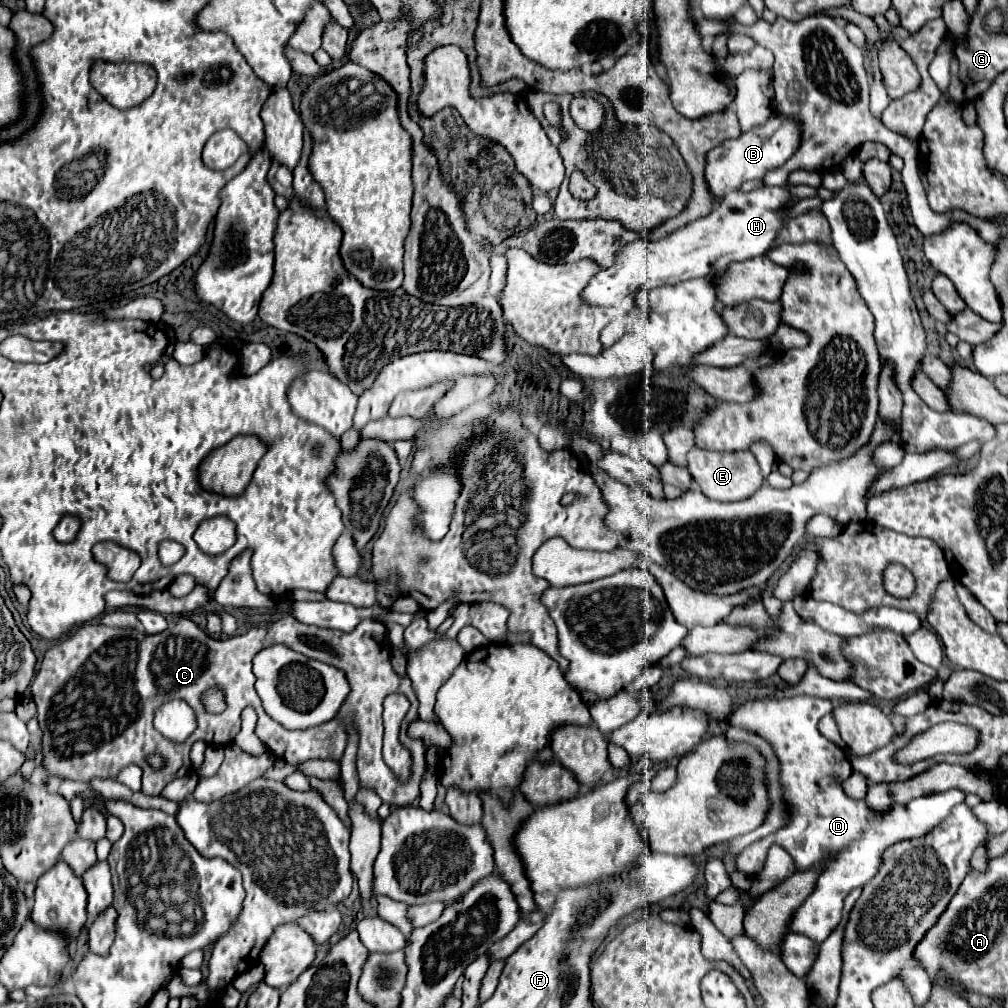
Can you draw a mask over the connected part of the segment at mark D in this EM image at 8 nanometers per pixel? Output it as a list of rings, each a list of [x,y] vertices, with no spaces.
[[[793,696],[793,698],[785,698],[785,700],[753,700],[753,704],[743,704],[741,708],[737,708],[737,712],[729,720],[735,726],[749,728],[749,730],[757,732],[759,736],[763,736],[765,740],[769,740],[773,744],[775,754],[781,760],[781,784],[783,784],[783,792],[785,792],[785,798],[787,798],[789,810],[791,810],[789,824],[785,828],[777,830],[773,836],[761,838],[757,842],[745,846],[739,852],[737,870],[749,872],[749,874],[761,872],[763,864],[765,864],[765,858],[767,858],[767,850],[769,850],[771,844],[779,844],[781,848],[785,848],[795,858],[797,870],[811,868],[813,864],[827,860],[831,852],[837,852],[837,858],[829,860],[827,866],[825,866],[825,872],[821,872],[813,894],[805,900],[805,904],[797,910],[797,914],[791,920],[791,932],[801,932],[801,934],[809,936],[811,940],[815,940],[817,944],[827,940],[827,936],[841,922],[843,900],[847,898],[847,894],[853,888],[863,888],[879,872],[881,854],[889,846],[893,846],[893,844],[897,844],[901,840],[911,840],[911,838],[925,836],[937,824],[941,824],[941,820],[945,820],[945,816],[949,816],[953,806],[957,806],[957,804],[961,804],[965,800],[965,792],[949,790],[949,792],[941,792],[941,794],[933,794],[933,796],[923,796],[923,798],[911,800],[907,806],[893,806],[893,810],[887,812],[885,816],[869,816],[869,810],[865,808],[865,802],[845,796],[845,792],[841,788],[841,782],[849,776],[849,768],[843,768],[845,752],[841,748],[837,748],[837,744],[827,740],[817,730],[817,722],[821,720],[821,716],[825,712],[831,712],[831,710],[833,710],[833,702],[831,700],[813,698],[813,696]]]

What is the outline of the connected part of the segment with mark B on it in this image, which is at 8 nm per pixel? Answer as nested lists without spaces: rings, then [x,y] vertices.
[[[769,116],[769,120],[761,126],[755,126],[753,130],[741,134],[735,140],[725,140],[721,146],[713,148],[709,152],[707,168],[705,168],[705,178],[709,184],[709,190],[713,192],[715,198],[721,198],[725,188],[739,190],[741,182],[745,180],[763,180],[769,170],[775,170],[789,160],[801,144],[801,128],[795,118],[789,116]]]

